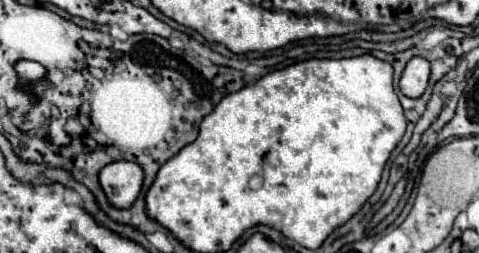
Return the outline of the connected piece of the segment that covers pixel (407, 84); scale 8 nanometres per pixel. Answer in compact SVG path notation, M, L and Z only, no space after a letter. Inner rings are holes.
M411 58L405 66L405 72L401 76L399 82L399 90L407 96L407 98L419 98L429 82L429 72L431 66L425 58Z

